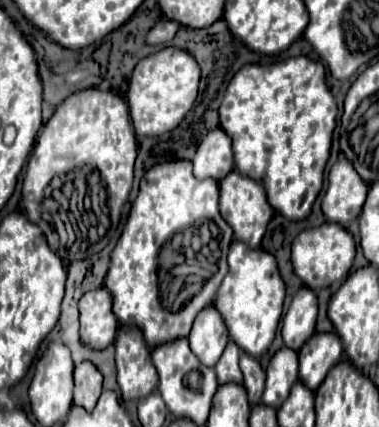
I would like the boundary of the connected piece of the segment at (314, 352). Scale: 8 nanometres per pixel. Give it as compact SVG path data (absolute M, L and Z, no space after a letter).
M314 334L298 352L300 358L300 380L312 392L318 390L328 370L342 358L342 340L330 334Z

